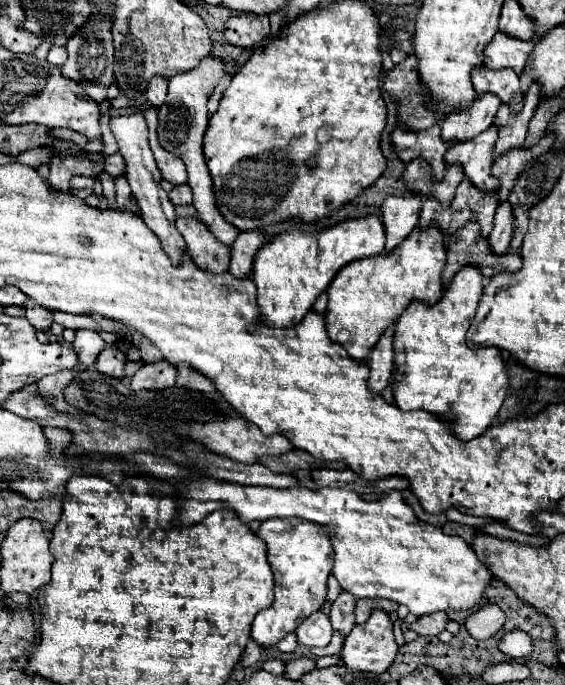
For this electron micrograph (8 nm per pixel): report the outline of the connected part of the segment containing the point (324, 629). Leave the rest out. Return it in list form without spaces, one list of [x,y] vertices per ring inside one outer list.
[[[314,612],[296,630],[298,646],[326,646],[332,638],[330,618],[324,612]]]

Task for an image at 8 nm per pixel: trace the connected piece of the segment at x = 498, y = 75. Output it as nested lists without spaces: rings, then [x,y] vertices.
[[[484,66],[472,70],[472,84],[476,96],[492,92],[502,100],[502,104],[512,110],[512,114],[518,114],[524,102],[524,94],[518,90],[518,82],[520,78],[512,70],[490,70]]]

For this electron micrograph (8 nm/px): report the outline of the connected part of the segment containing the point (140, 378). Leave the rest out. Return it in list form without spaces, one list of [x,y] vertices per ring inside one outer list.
[[[154,362],[142,366],[132,378],[130,378],[130,388],[132,390],[166,390],[172,388],[176,382],[176,368],[166,362]]]

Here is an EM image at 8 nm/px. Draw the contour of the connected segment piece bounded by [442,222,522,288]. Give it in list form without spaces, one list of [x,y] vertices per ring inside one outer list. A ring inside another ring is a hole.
[[[468,222],[462,230],[452,234],[446,244],[446,266],[442,270],[442,286],[448,288],[456,272],[464,266],[476,266],[486,280],[500,272],[518,272],[522,258],[518,252],[496,256],[492,254],[488,240],[480,236],[478,224]]]

